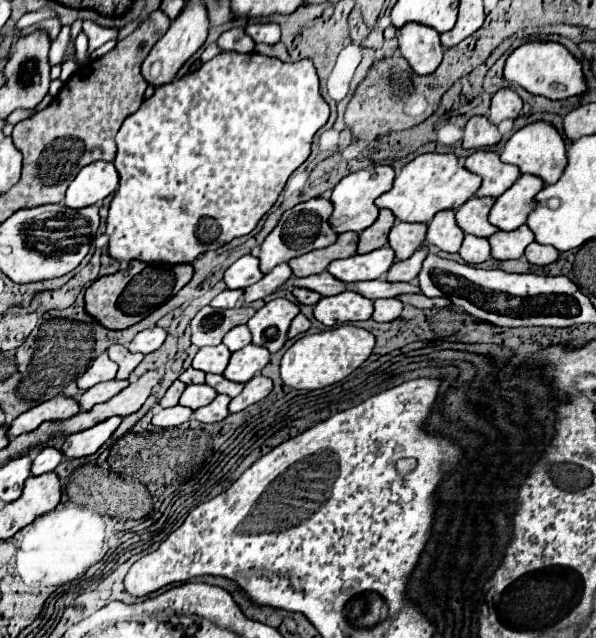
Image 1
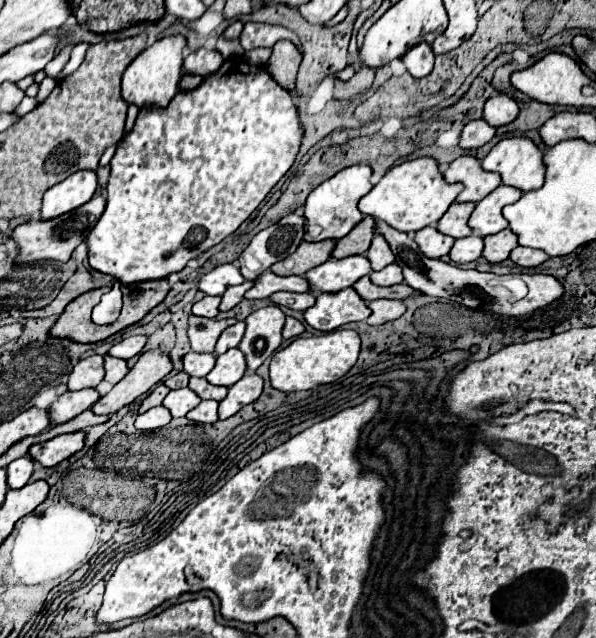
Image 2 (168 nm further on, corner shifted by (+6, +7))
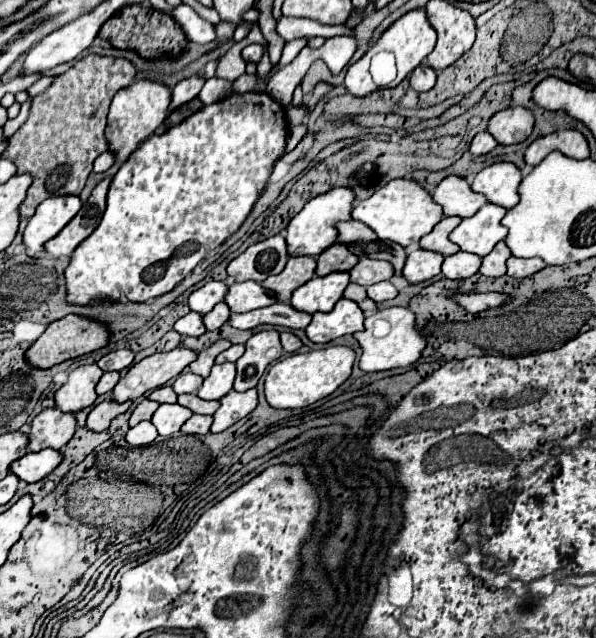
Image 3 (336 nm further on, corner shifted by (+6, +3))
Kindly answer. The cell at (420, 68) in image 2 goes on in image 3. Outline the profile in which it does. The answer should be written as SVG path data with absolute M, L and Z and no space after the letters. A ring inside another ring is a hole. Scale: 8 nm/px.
M419 64L419 68L415 68L409 76L411 88L417 92L427 92L429 88L435 86L435 80L437 80L437 72L427 64Z

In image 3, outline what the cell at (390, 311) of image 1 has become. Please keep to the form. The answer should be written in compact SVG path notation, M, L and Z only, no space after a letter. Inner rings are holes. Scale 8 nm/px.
M395 306L395 308L377 310L373 316L365 318L365 328L353 336L359 340L363 348L359 366L365 372L407 368L421 356L421 350L425 348L425 338L415 330L415 314L409 308Z

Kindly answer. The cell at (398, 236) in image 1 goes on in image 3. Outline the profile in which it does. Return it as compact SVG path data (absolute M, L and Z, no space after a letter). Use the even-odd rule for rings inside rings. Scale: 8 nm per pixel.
M363 256L355 268L351 270L351 282L361 286L371 286L381 280L389 280L393 276L393 266L385 260L373 260Z

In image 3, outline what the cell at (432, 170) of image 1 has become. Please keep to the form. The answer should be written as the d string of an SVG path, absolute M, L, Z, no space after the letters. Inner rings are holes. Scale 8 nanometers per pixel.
M395 178L385 186L375 190L375 194L363 202L359 202L353 212L353 220L359 220L373 228L381 240L391 240L401 246L417 244L425 234L433 230L433 226L443 218L443 206L439 206L433 196L411 178Z

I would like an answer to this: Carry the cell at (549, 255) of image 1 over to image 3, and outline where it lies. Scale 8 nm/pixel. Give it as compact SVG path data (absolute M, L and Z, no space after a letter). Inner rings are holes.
M511 256L507 260L507 274L513 276L513 278L527 278L539 270L543 270L545 264L543 260L539 258L517 258L517 256Z

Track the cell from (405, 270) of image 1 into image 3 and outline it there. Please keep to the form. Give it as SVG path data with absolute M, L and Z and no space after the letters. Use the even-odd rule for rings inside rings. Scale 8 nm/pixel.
M389 280L377 282L377 284L373 284L373 286L367 288L367 296L371 300L375 300L375 302L385 302L385 300L391 300L391 298L397 296L397 288Z

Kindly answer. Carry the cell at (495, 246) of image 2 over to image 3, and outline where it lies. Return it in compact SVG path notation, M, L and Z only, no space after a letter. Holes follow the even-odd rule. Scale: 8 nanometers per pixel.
M499 242L499 244L483 258L483 264L481 264L479 272L481 272L483 276L491 276L491 278L503 276L505 270L507 270L505 262L507 262L509 256L511 256L511 250L507 248L507 244L505 244L505 242Z

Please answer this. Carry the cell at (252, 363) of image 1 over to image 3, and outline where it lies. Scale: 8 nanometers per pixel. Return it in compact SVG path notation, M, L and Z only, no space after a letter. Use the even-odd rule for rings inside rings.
M233 362L215 364L211 374L205 378L203 386L199 388L197 396L201 396L203 400L223 398L233 388L233 380L235 380L235 364Z

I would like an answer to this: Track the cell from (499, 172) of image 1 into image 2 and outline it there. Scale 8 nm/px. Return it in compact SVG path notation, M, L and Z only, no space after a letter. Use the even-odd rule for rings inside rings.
M461 156L461 158L453 160L443 176L449 184L451 182L463 184L463 190L455 202L477 204L501 184L501 176L493 174L493 172L485 172L481 168L481 162L473 156Z

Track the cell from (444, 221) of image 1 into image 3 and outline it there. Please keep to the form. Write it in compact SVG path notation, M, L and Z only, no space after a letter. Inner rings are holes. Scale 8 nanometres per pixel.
M415 248L407 258L407 264L403 268L403 276L411 284L425 282L425 280L441 274L441 264L443 264L443 256L439 252Z

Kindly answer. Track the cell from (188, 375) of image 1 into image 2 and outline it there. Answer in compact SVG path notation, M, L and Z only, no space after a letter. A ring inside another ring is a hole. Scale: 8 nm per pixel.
M179 372L179 374L175 374L175 376L169 376L169 378L165 378L163 380L163 384L167 386L167 388L183 388L183 386L187 386L187 382L189 382L189 376L185 374L185 372Z

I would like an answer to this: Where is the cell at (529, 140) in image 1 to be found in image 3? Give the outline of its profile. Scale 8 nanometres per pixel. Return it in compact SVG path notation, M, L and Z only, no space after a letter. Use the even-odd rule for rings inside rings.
M493 162L491 166L477 172L471 188L487 196L489 202L503 208L513 208L519 204L519 184L523 180L521 170L513 162Z

